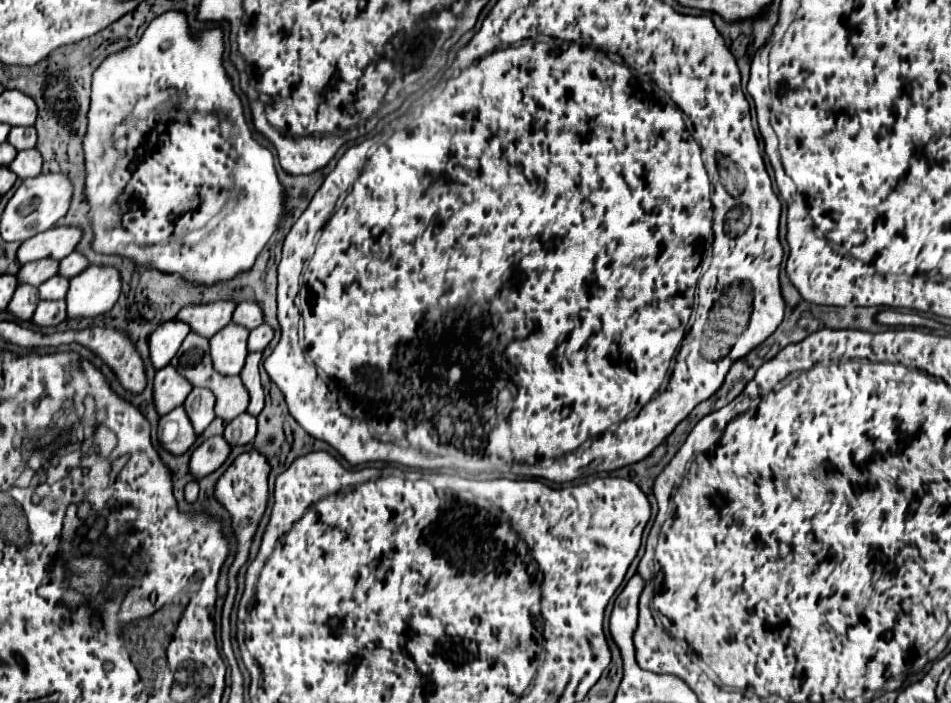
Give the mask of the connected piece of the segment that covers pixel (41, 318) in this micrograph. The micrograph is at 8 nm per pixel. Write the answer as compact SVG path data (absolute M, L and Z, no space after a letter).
M42 300L32 320L36 326L58 326L66 320L66 300Z

